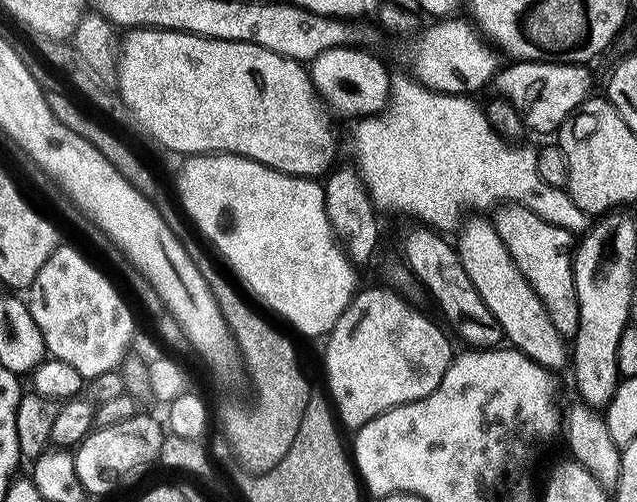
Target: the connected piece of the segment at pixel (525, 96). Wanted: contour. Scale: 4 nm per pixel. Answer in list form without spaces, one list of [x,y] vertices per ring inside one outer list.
[[[515,61],[508,69],[498,70],[498,92],[525,115],[528,130],[554,134],[592,92],[591,73],[587,69],[590,68],[586,64],[571,65],[567,61]]]

